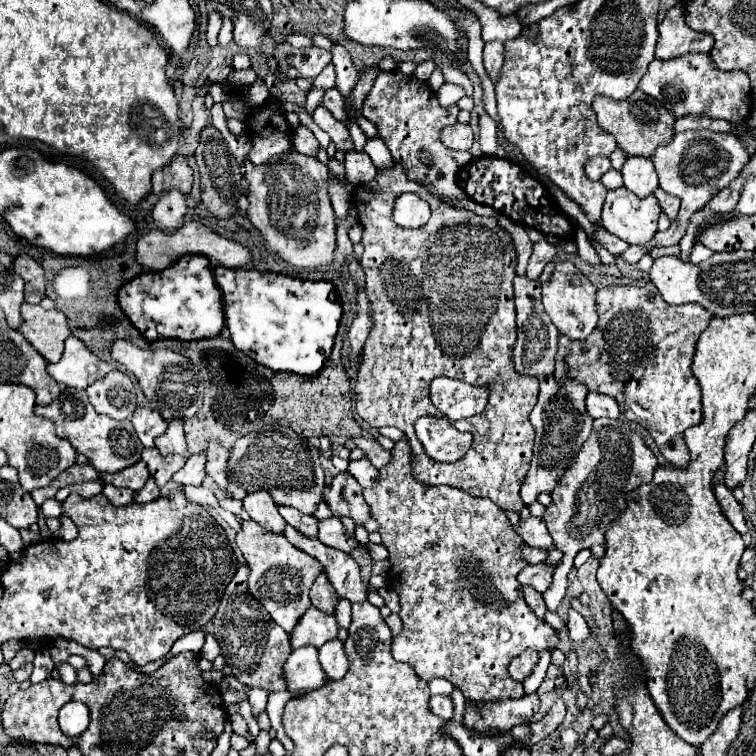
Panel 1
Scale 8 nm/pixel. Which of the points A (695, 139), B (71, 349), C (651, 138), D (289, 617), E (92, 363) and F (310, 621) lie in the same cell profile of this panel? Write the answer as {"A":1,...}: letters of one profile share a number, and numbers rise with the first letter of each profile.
{"A":1,"B":2,"C":3,"D":4,"E":2,"F":5}

